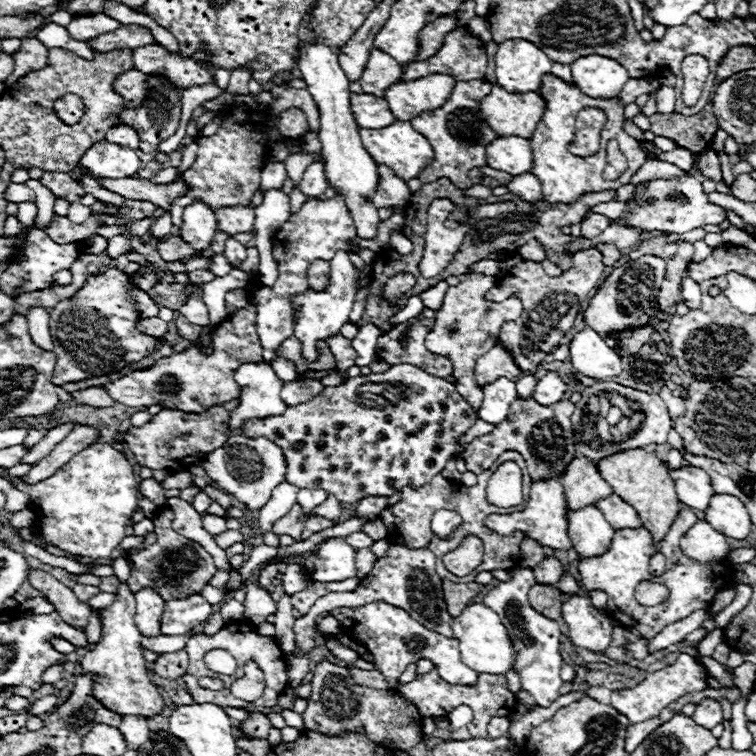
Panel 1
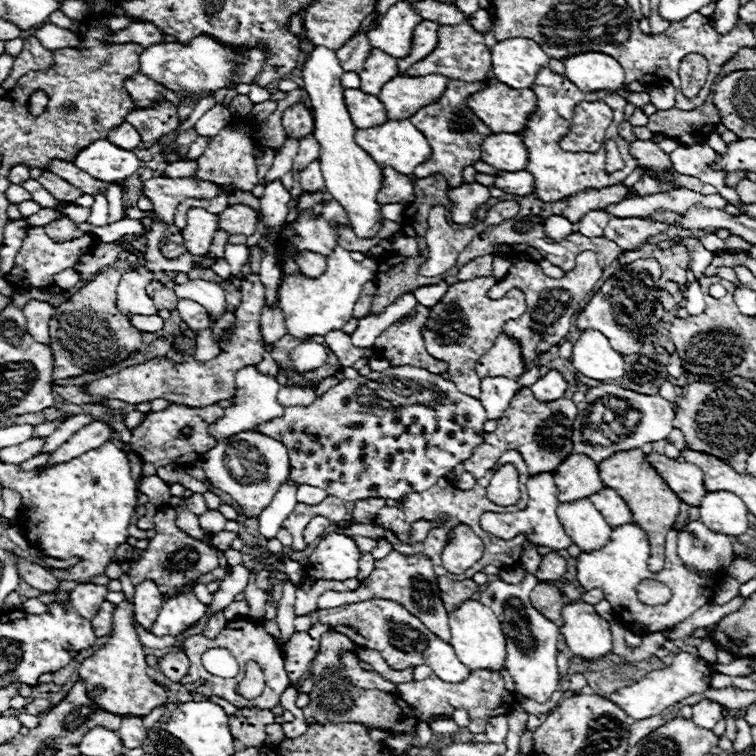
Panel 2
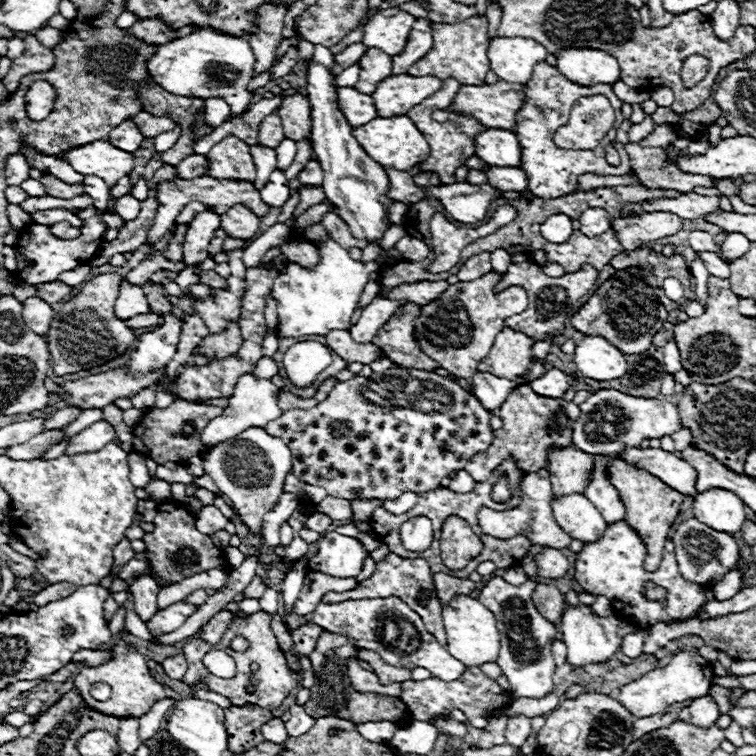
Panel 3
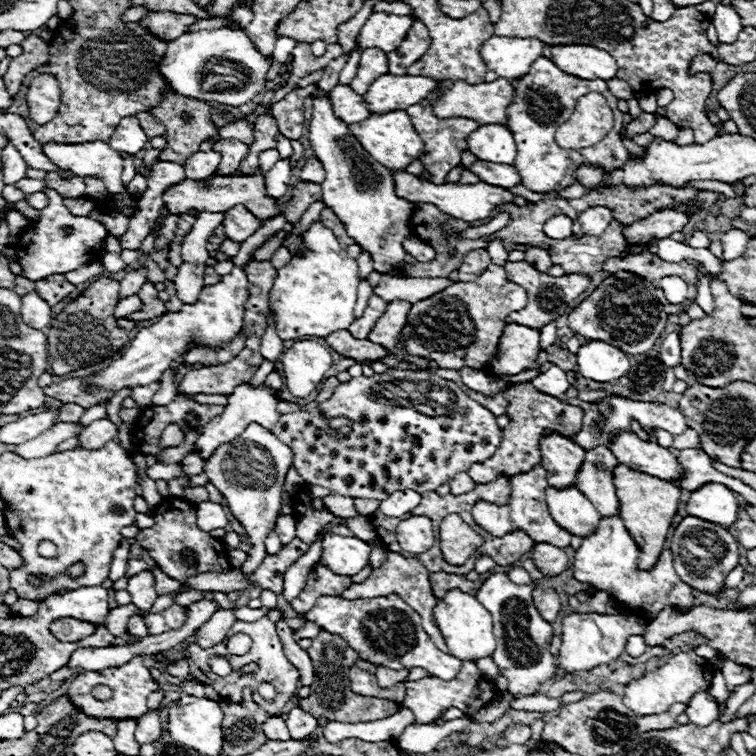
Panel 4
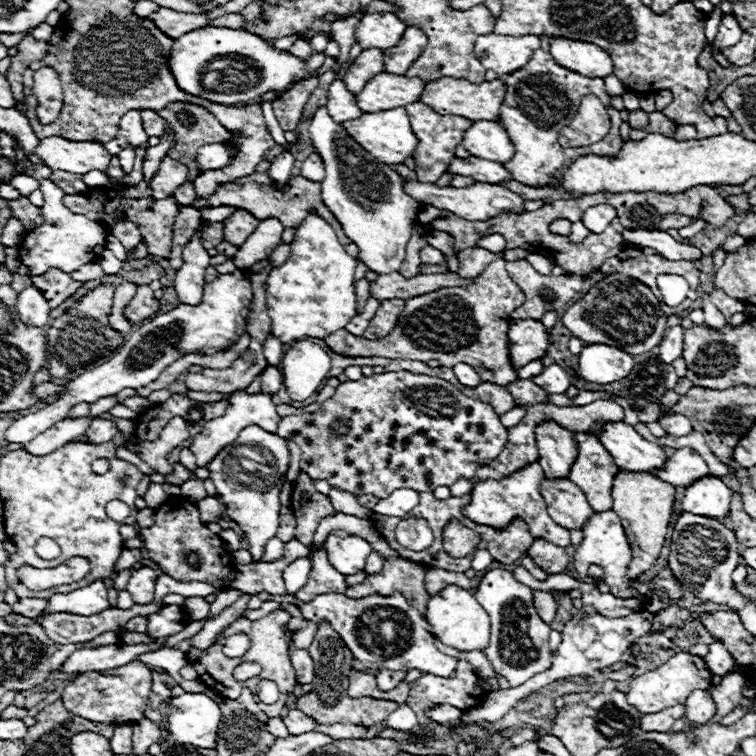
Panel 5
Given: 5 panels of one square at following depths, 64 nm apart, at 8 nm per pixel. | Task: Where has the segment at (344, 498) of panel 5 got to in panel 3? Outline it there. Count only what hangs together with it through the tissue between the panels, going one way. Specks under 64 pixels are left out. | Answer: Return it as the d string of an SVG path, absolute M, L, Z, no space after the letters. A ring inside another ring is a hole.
M328 495L316 506L316 510L332 516L333 520L346 520L346 518L352 518L352 506L350 504L352 504L350 500L342 500L342 498Z

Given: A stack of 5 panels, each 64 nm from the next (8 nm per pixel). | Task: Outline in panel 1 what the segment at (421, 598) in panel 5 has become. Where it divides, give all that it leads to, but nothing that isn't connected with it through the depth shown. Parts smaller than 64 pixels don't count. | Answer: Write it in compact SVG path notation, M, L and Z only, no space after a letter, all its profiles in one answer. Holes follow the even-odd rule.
M392 544L388 554L384 558L378 558L372 572L360 580L358 588L354 592L328 592L316 604L312 606L312 612L306 614L308 620L316 622L316 616L326 614L334 608L352 608L352 606L364 606L368 602L384 600L388 604L404 608L414 620L420 620L426 628L432 632L440 632L442 636L450 638L452 636L452 616L446 610L444 604L444 594L442 594L442 578L436 574L434 568L434 554L428 550L410 550L404 546Z

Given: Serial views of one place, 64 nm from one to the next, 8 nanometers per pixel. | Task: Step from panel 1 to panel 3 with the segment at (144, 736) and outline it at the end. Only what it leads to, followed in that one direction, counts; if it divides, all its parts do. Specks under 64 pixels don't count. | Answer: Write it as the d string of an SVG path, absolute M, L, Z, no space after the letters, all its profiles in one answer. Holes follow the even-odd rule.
M138 718L120 720L116 742L118 742L118 748L126 754L134 754L138 750L138 746L142 744L142 740L138 738Z

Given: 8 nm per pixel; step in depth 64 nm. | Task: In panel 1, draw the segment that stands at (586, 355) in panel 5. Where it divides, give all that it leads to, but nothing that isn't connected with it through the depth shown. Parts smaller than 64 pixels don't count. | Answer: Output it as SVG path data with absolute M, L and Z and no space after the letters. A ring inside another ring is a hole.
M588 326L572 338L570 362L580 374L596 380L614 378L622 372L622 358Z

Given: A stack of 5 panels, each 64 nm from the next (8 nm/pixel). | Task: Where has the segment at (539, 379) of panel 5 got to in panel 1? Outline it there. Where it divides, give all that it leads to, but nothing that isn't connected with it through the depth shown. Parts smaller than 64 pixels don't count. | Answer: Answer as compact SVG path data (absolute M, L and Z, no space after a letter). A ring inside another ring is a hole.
M548 372L546 376L542 376L534 388L534 400L538 404L554 404L560 402L564 398L566 392L566 384L562 382L562 378L556 372Z

